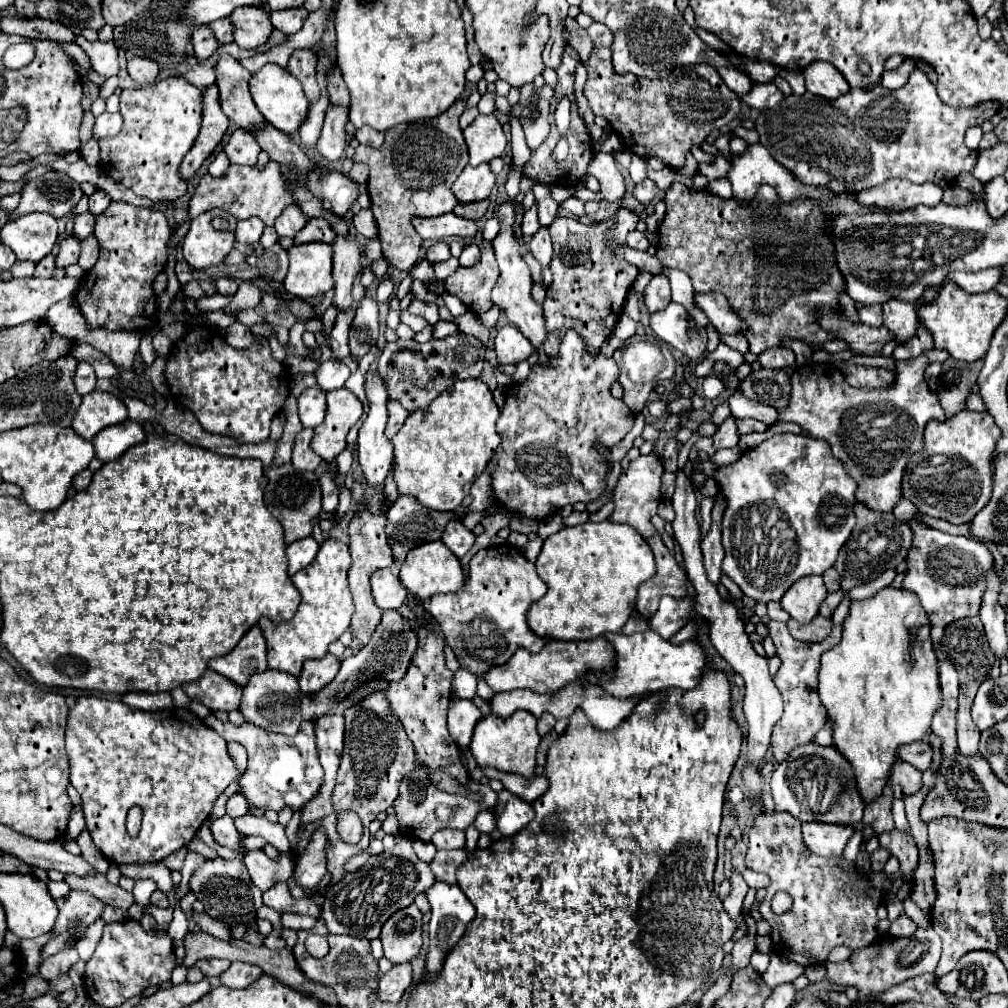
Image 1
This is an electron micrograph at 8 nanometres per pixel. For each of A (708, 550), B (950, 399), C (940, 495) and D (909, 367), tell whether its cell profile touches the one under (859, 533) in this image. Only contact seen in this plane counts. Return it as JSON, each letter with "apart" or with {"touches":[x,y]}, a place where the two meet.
{"A":"apart","B":"apart","C":"apart","D":{"touches":[872,508]}}

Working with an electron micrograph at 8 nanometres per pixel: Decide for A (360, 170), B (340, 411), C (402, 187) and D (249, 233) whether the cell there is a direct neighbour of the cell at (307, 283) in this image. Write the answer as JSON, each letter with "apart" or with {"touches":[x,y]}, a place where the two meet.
{"A":"apart","B":"apart","C":"apart","D":"apart"}

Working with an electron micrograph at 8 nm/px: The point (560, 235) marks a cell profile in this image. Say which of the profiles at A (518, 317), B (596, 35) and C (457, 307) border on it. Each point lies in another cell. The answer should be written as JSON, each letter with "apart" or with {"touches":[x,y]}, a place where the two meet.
{"A":{"touches":[545,324]},"B":"apart","C":"apart"}

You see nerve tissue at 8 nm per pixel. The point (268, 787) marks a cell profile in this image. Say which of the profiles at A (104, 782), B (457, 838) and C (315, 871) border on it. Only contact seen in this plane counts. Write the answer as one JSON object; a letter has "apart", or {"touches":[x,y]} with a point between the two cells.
{"A":{"touches":[214,730]},"B":"apart","C":"apart"}

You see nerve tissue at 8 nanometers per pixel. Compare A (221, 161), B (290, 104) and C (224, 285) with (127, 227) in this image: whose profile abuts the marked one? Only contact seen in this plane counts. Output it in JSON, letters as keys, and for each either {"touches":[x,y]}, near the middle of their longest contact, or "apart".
{"A":"apart","B":"apart","C":"apart"}

